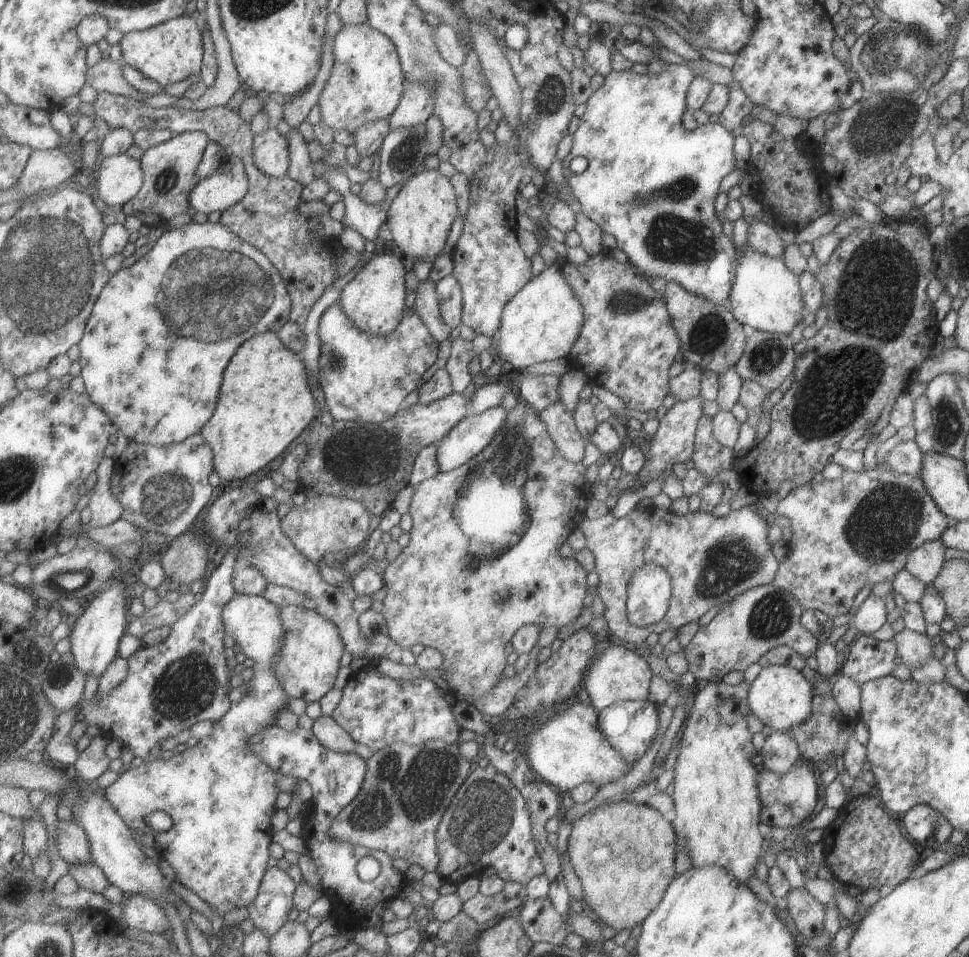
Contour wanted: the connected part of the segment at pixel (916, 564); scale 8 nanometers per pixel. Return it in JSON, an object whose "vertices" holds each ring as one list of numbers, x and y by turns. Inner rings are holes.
{"vertices":[[938,539,924,542,909,551,904,567,926,585,931,583,944,563,945,546]]}

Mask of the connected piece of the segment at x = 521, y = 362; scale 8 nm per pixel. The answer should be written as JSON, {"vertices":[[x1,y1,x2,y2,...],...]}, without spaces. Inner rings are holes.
{"vertices":[[555,262,551,266,545,267,535,278,529,281,523,290,508,304,502,316,502,325,498,336,494,339,497,346,497,356,509,362,518,372,523,372,529,367,557,359,570,358,580,330,584,322,584,309,580,303,578,294,572,289,564,273,562,265]]}

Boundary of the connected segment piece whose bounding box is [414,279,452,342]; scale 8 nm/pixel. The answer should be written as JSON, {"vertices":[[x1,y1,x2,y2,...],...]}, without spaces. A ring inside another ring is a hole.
{"vertices":[[433,280,421,282,416,289,415,308,428,324,429,330,436,336,437,342,451,338,452,326,449,326,440,309,440,298,436,292,436,283]]}

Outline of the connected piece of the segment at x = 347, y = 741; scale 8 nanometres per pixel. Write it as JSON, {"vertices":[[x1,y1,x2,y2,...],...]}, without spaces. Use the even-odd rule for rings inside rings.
{"vertices":[[332,715,320,716,311,728,315,736,327,748,337,752,350,753,357,746,356,740,343,728]]}

